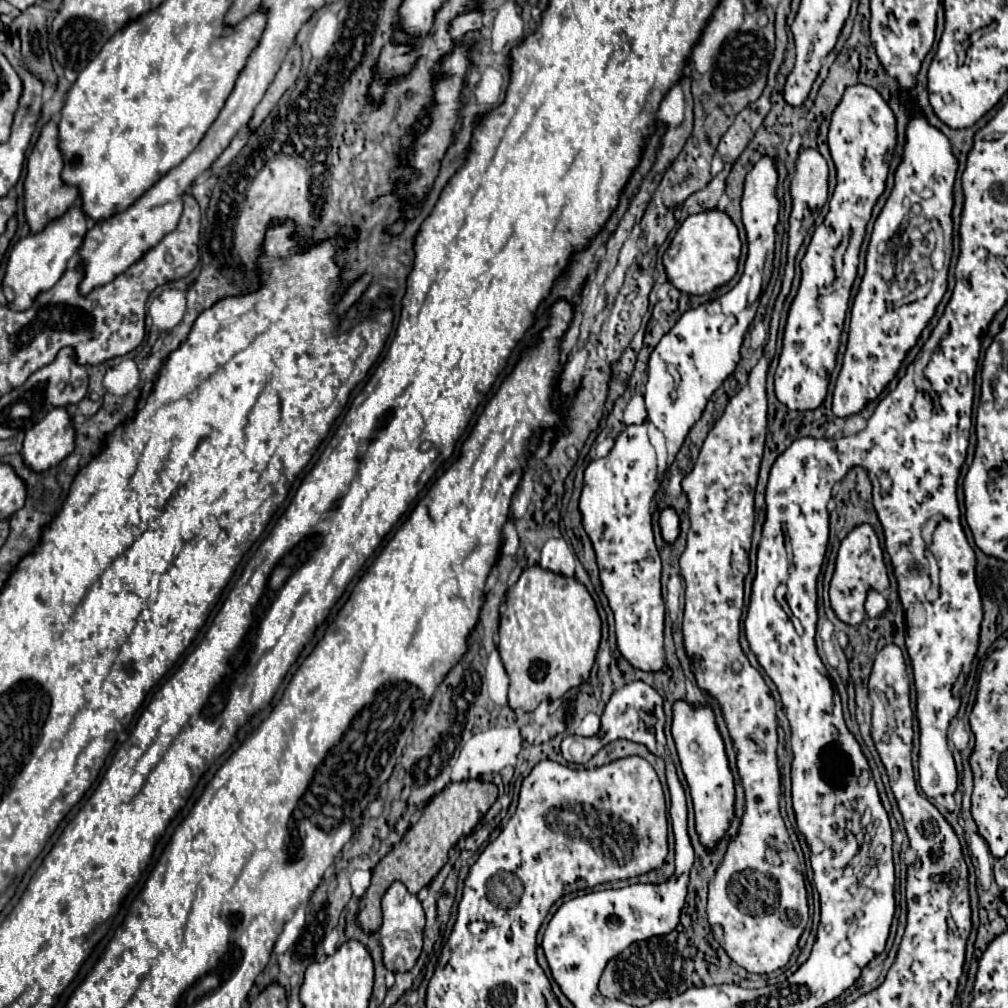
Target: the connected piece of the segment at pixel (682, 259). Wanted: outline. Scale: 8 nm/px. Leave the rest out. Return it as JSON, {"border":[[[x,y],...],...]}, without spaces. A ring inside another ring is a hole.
{"border":[[[702,211],[690,215],[674,235],[668,251],[664,253],[664,267],[670,283],[682,293],[704,295],[716,287],[728,283],[738,271],[738,259],[742,251],[742,241],[734,221],[726,211]]]}

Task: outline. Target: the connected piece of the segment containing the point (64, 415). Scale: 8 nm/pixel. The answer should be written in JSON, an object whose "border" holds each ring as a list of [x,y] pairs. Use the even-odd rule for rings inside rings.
{"border":[[[56,407],[26,431],[22,455],[28,467],[34,471],[46,471],[74,451],[74,441],[76,431],[70,413],[64,407]]]}

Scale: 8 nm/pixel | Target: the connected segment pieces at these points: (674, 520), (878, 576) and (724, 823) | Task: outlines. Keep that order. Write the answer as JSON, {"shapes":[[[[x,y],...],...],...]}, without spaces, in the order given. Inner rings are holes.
{"shapes":[[[[666,507],[662,513],[660,513],[660,531],[662,531],[662,537],[666,543],[674,543],[680,535],[680,517],[676,513],[674,507]]],[[[862,523],[854,527],[840,543],[840,551],[836,557],[836,569],[834,569],[834,577],[830,583],[832,609],[838,615],[838,619],[842,619],[844,623],[858,625],[866,619],[866,613],[868,617],[880,617],[886,613],[888,599],[884,595],[888,595],[888,589],[890,589],[890,579],[888,579],[884,551],[880,547],[878,535],[868,523]],[[868,589],[876,589],[876,591],[868,591]],[[864,599],[866,599],[866,611],[864,611]]],[[[678,699],[672,705],[672,713],[674,713],[672,737],[678,749],[682,771],[690,787],[694,815],[696,815],[696,833],[700,837],[702,847],[706,851],[714,851],[718,847],[718,841],[726,835],[728,827],[732,825],[734,801],[736,801],[734,775],[730,771],[728,755],[724,749],[724,739],[718,731],[714,709],[708,703],[690,705],[688,701]]]]}

